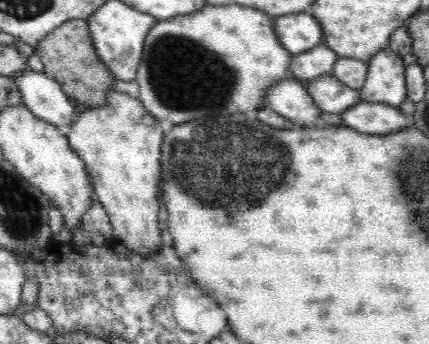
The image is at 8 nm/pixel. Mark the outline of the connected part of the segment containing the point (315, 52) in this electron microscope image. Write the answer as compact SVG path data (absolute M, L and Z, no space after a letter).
M326 44L312 47L311 51L293 55L291 60L290 77L298 81L310 81L319 76L330 74L338 55Z

